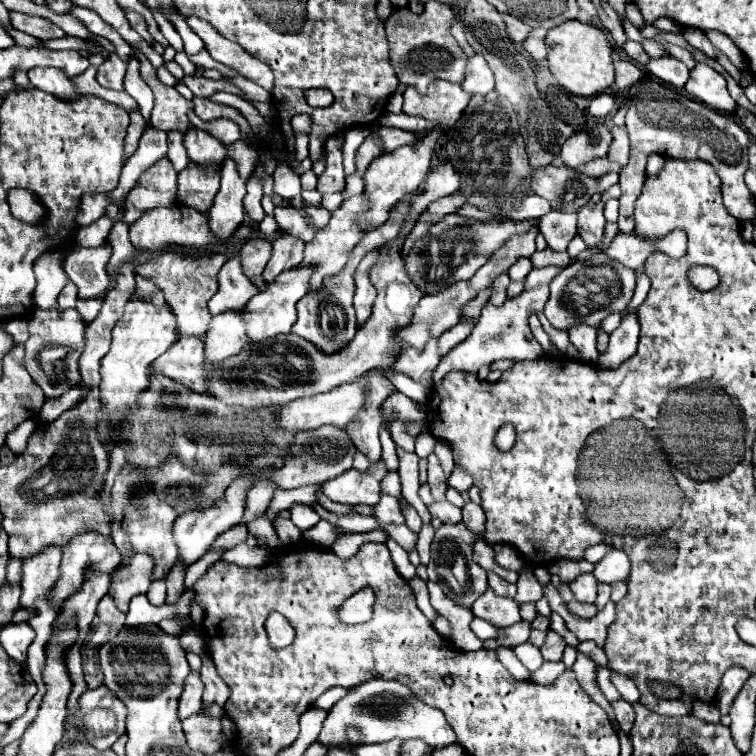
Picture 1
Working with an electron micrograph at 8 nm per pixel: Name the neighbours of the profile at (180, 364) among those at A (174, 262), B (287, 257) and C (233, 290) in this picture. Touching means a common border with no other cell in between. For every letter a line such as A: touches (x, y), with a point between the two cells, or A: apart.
A: touches (191, 335)
B: apart
C: apart

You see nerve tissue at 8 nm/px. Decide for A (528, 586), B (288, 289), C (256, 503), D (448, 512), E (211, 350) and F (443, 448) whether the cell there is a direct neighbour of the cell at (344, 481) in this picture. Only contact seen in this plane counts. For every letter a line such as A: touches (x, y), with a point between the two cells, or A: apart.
A: apart
B: apart
C: apart
D: apart
E: apart
F: apart

